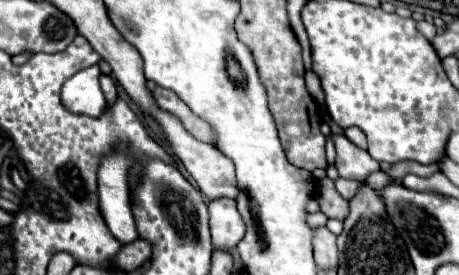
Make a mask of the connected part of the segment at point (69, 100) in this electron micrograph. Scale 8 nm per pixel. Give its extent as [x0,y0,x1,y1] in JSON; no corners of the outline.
[61,66,105,118]

